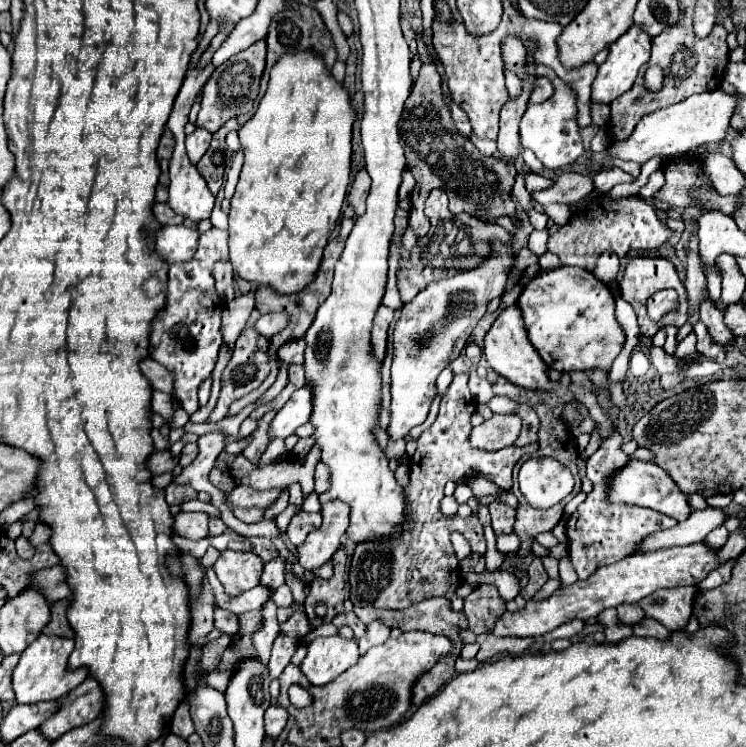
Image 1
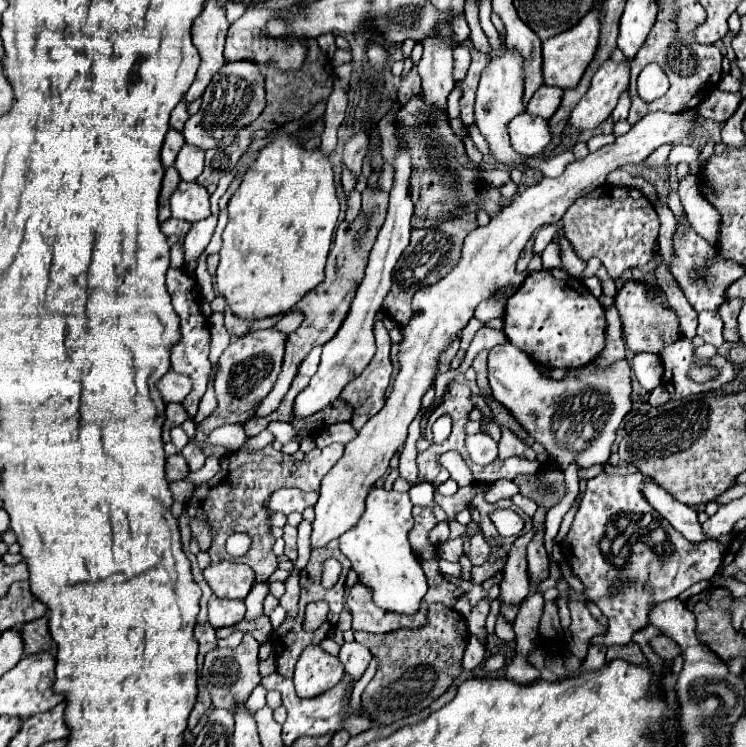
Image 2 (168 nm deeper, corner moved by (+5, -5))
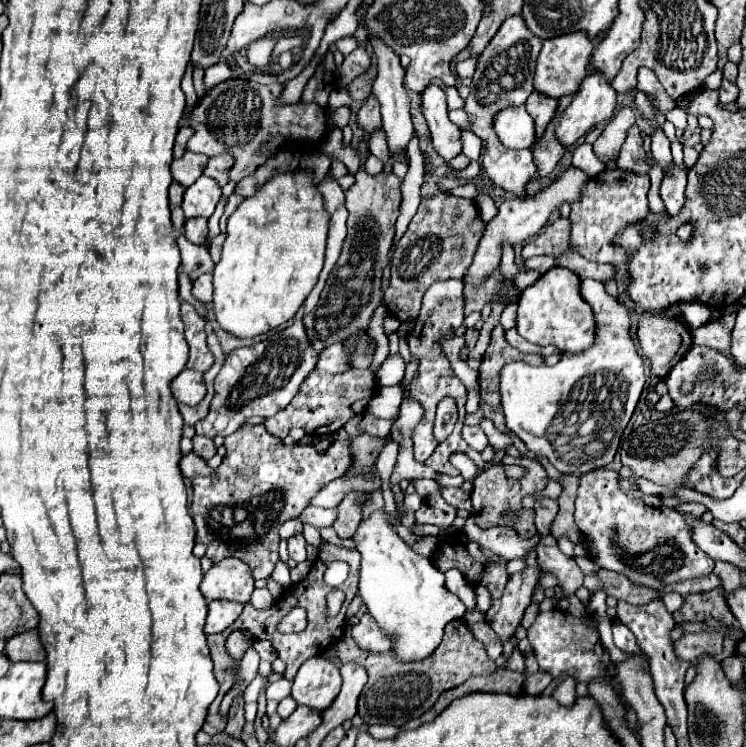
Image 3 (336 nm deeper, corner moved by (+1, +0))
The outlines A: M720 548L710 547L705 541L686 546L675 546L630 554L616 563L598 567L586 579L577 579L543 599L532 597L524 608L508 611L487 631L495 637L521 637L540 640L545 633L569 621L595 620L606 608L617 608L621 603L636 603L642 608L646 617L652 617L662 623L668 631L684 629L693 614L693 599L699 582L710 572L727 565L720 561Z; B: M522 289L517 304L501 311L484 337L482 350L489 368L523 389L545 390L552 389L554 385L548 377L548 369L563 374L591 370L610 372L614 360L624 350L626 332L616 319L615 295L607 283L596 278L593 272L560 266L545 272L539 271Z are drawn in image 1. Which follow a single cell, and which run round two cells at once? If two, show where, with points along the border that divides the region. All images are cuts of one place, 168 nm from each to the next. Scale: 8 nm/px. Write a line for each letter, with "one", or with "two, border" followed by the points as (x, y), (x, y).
A: two, border (696, 586), (679, 585), (658, 588), (643, 596), (636, 603)
B: two, border (517, 303), (523, 317), (529, 341), (549, 368)

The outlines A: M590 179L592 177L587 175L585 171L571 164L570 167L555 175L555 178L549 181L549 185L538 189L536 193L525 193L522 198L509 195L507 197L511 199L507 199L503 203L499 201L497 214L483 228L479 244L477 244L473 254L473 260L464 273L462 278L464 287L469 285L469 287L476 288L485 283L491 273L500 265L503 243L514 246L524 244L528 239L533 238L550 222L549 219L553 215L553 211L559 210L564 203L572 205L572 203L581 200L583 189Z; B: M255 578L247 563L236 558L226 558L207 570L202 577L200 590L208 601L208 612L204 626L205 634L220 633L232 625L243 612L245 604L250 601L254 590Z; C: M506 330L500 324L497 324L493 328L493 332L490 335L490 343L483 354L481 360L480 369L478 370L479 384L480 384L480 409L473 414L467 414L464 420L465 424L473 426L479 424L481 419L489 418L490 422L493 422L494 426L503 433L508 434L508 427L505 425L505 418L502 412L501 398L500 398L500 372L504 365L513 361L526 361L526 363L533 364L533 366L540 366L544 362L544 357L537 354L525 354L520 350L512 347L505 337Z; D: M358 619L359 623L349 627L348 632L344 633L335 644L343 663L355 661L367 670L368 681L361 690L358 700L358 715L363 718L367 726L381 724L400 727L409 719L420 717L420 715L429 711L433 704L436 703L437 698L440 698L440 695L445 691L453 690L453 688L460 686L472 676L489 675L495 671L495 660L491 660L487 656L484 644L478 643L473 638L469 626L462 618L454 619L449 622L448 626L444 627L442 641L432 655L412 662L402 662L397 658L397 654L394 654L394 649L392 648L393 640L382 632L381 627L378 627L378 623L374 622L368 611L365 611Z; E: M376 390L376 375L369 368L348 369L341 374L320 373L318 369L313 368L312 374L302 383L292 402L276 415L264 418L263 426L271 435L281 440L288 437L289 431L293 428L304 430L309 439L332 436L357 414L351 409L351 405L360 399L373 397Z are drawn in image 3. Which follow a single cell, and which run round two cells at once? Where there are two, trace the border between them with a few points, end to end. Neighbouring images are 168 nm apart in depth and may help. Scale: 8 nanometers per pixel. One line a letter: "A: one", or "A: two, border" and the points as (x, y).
A: one
B: two, border (208, 601), (210, 599), (223, 598), (236, 600), (244, 604)
C: one
D: two, border (348, 631), (362, 649), (375, 652), (392, 648)
E: one

